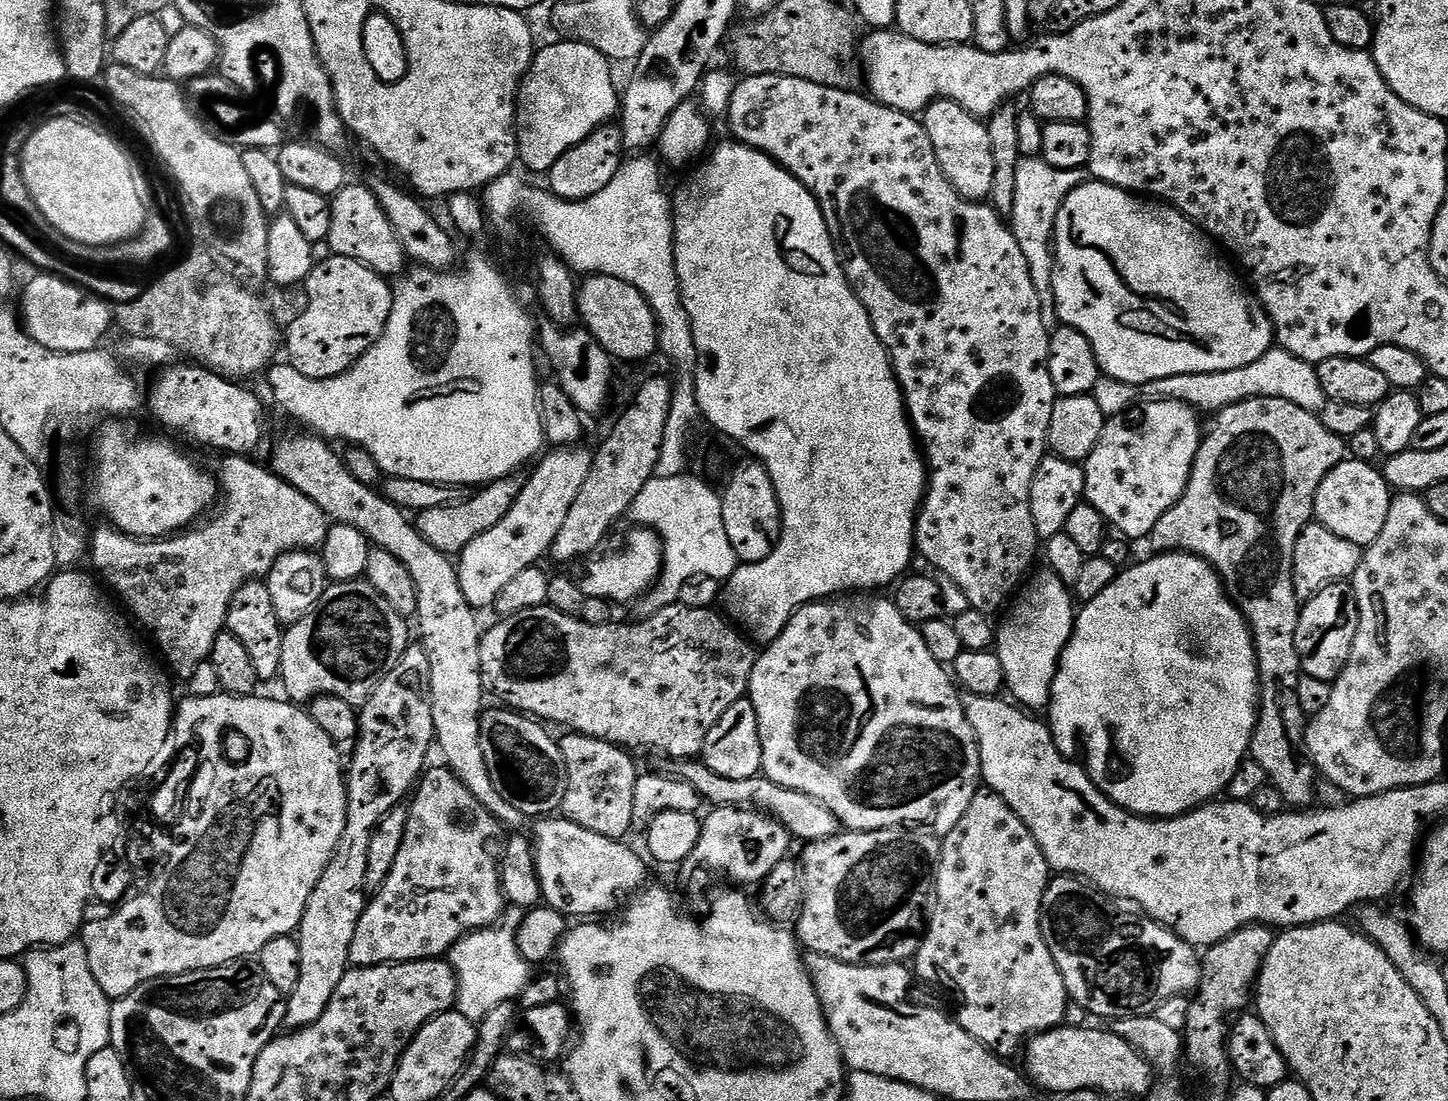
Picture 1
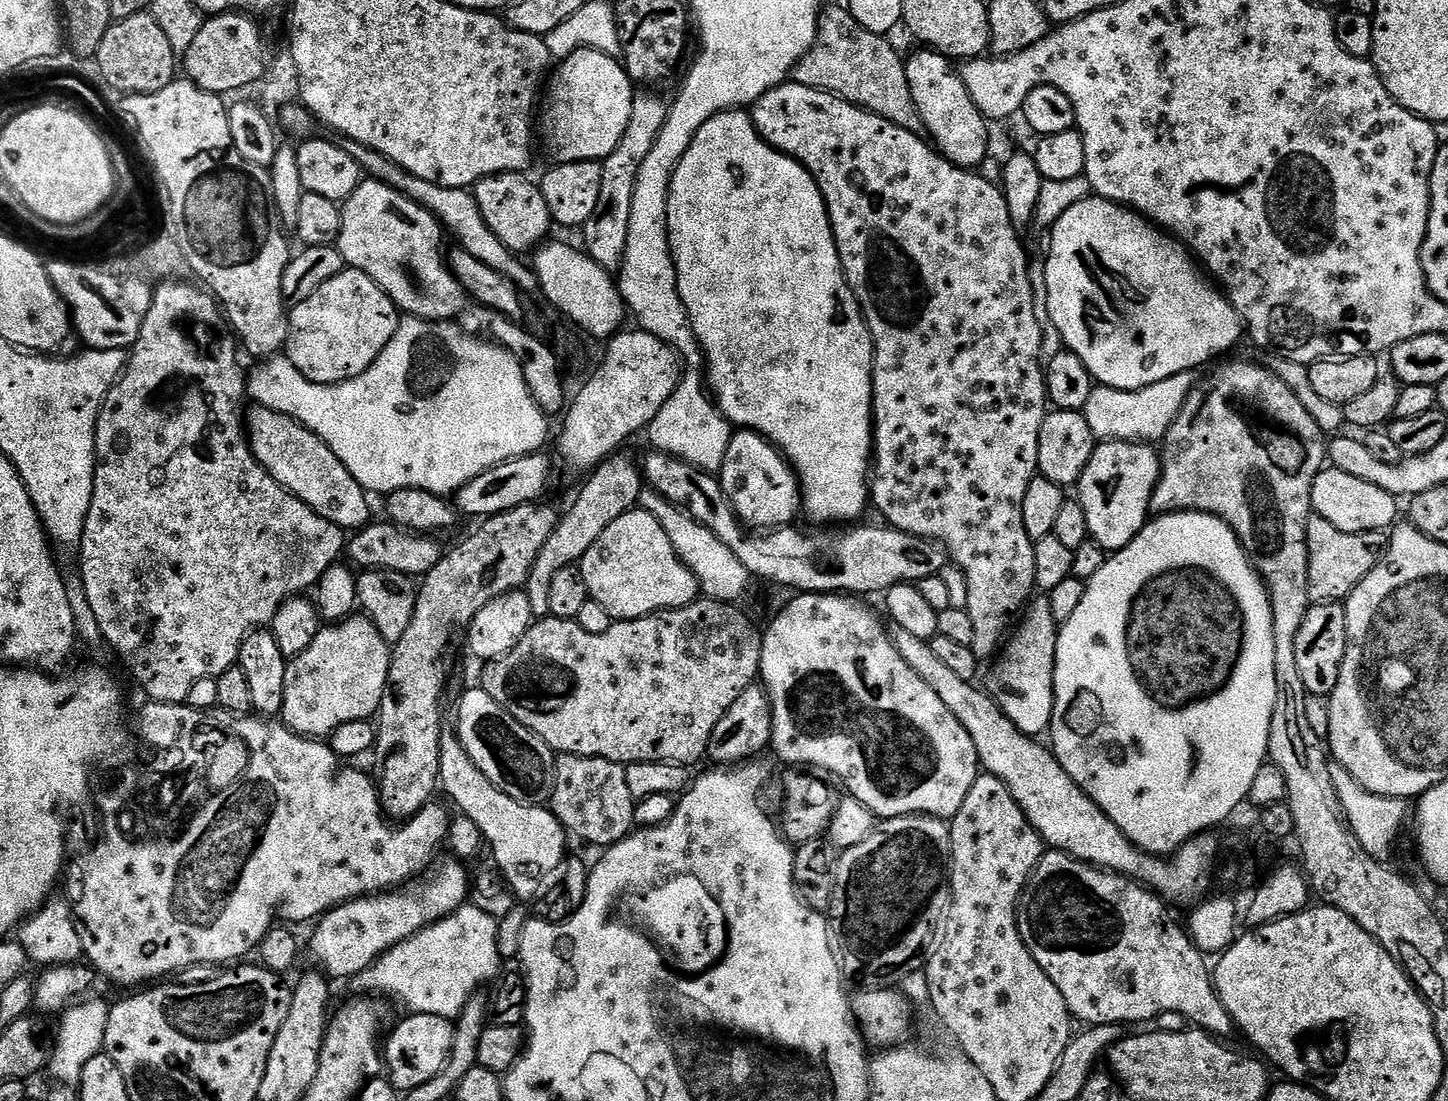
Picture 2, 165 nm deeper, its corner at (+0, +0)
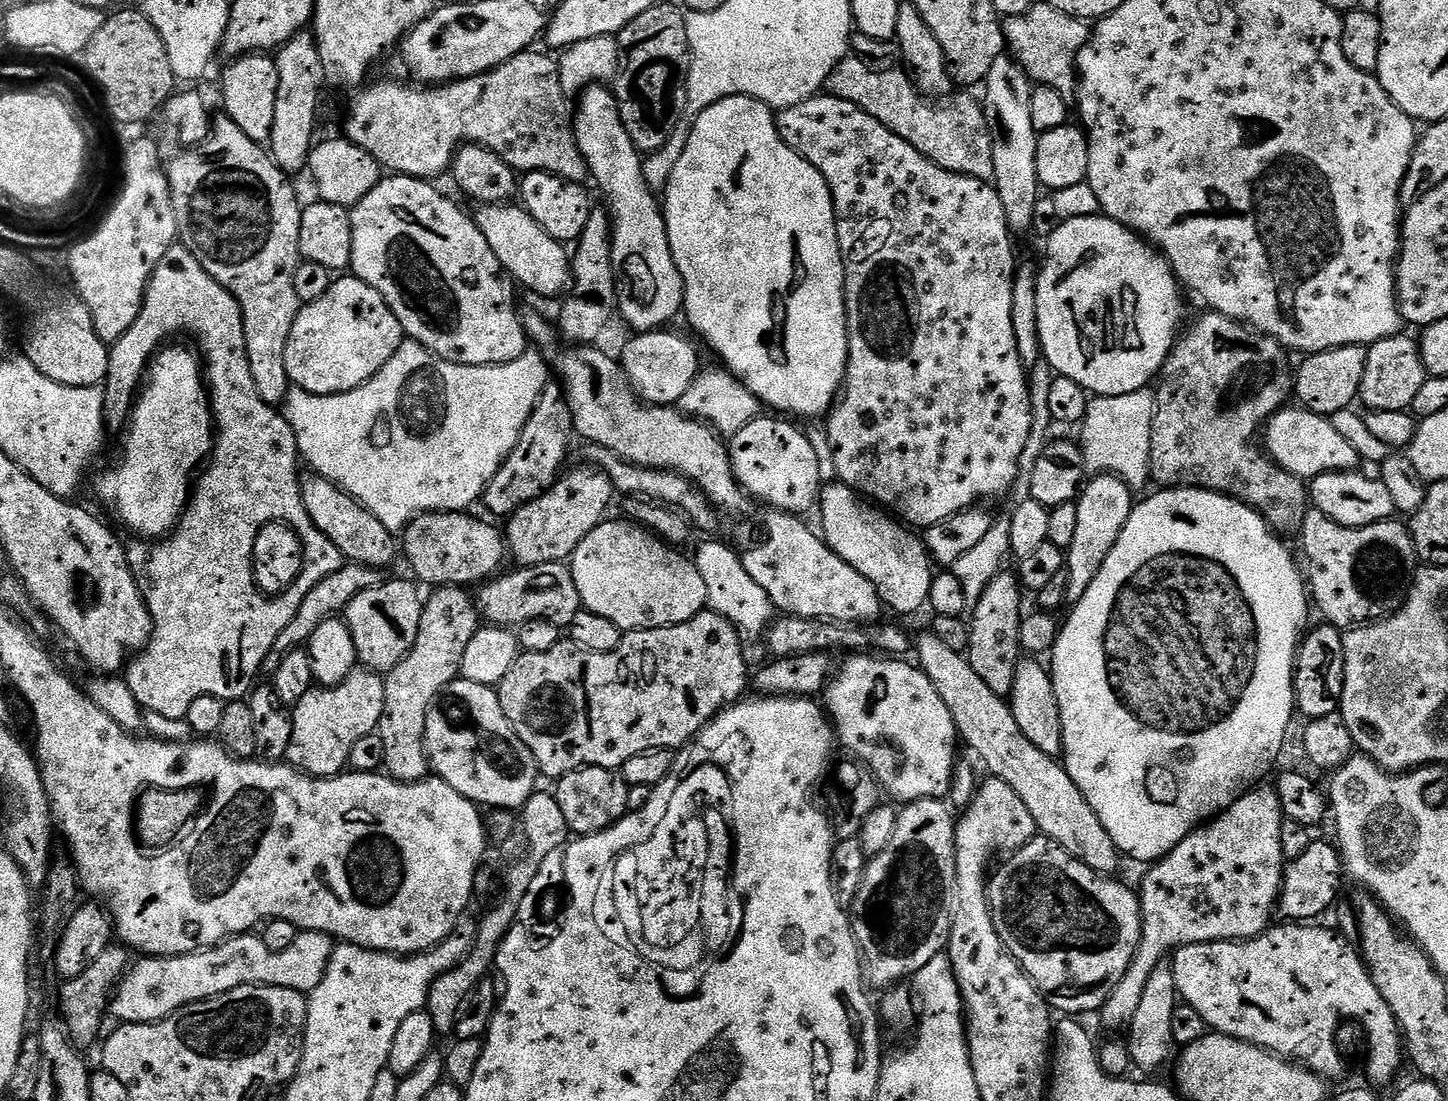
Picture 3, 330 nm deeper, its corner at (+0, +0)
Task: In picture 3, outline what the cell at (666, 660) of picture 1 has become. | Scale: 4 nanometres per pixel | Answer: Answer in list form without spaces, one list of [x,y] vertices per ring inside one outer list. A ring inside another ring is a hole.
[[[705,610],[680,625],[629,631],[627,634],[621,635],[619,646],[609,652],[591,652],[585,648],[579,648],[577,644],[571,642],[561,642],[550,650],[541,652],[524,652],[517,655],[514,666],[510,666],[506,678],[500,680],[498,691],[502,710],[506,714],[506,718],[510,718],[510,726],[514,726],[518,738],[522,738],[522,742],[526,742],[530,754],[534,754],[537,769],[543,775],[545,772],[546,775],[552,776],[551,778],[559,778],[570,774],[575,768],[598,766],[618,770],[626,762],[626,758],[634,758],[634,754],[642,754],[646,750],[658,750],[659,748],[679,750],[684,745],[692,743],[696,735],[710,721],[716,719],[721,712],[731,709],[732,705],[745,695],[743,692],[750,688],[750,672],[748,676],[748,671],[750,671],[750,665],[747,656],[744,655],[744,640],[740,631],[717,612]]]

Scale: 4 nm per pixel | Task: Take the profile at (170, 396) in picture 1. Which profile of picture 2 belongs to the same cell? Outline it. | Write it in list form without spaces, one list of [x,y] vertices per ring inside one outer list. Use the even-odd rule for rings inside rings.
[[[259,406],[247,409],[246,431],[254,458],[258,458],[266,474],[270,474],[278,486],[310,506],[310,510],[326,518],[326,522],[334,522],[334,526],[345,530],[368,527],[373,519],[372,508],[368,505],[369,493],[364,491],[354,474],[342,466],[342,458],[338,458],[338,454],[334,454],[334,450],[330,450],[330,446],[326,446],[318,434],[302,426],[292,416]]]

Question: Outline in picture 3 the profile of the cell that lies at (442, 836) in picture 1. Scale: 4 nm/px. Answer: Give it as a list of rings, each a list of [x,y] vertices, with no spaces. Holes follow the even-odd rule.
[[[301,931],[294,938],[294,946],[286,950],[269,950],[266,942],[259,935],[245,934],[233,936],[231,940],[217,944],[215,948],[204,948],[201,952],[191,952],[185,956],[153,956],[140,958],[131,965],[127,976],[120,981],[111,1001],[110,1012],[121,1024],[153,1024],[159,1020],[165,1020],[170,1014],[174,1014],[187,1004],[193,1004],[206,998],[214,998],[218,994],[226,994],[230,990],[238,990],[238,986],[274,986],[275,988],[289,988],[305,994],[312,992],[322,982],[326,974],[326,966],[332,957],[334,947],[333,937],[324,932]]]

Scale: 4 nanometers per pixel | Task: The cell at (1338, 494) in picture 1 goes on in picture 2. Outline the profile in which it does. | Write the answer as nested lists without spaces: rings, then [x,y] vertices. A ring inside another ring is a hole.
[[[1326,466],[1314,478],[1312,487],[1312,510],[1315,515],[1326,518],[1330,526],[1338,526],[1338,530],[1358,534],[1359,532],[1384,532],[1397,523],[1397,497],[1386,494],[1374,486],[1374,482],[1362,482],[1362,478],[1353,478],[1331,466]]]

